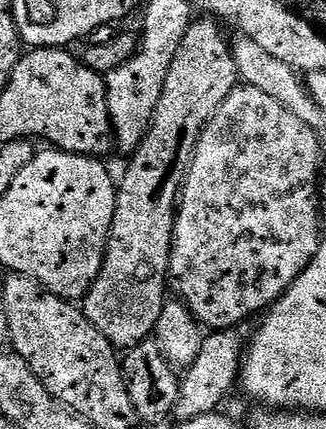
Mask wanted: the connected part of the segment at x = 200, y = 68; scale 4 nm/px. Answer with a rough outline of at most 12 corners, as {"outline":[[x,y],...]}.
{"outline":[[191,23],[129,157],[80,304],[118,350],[155,335],[194,147],[240,84]]}

